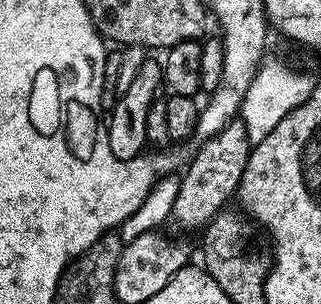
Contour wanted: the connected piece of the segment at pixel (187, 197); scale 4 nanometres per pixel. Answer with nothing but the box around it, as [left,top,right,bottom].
[171,121,249,228]

